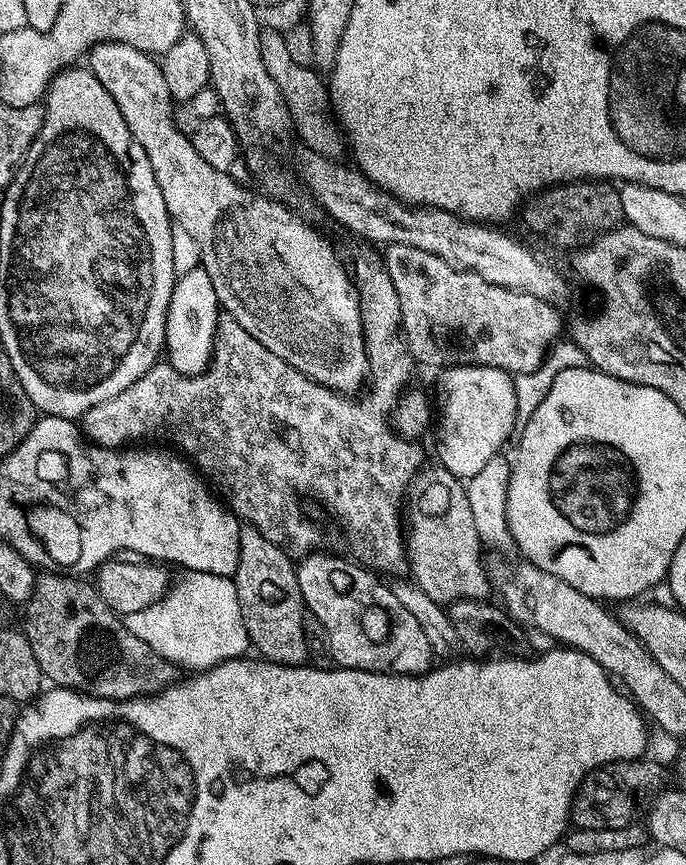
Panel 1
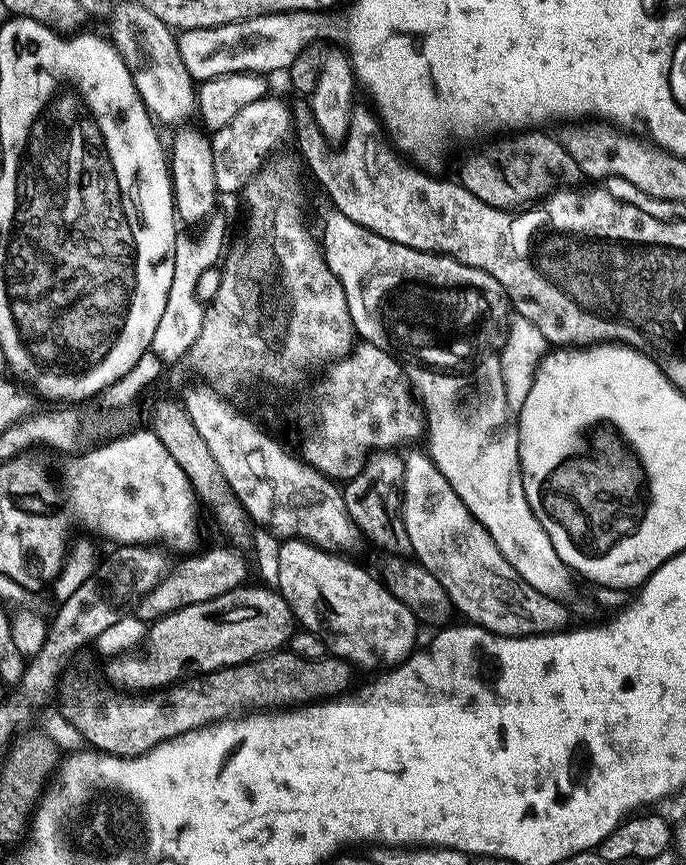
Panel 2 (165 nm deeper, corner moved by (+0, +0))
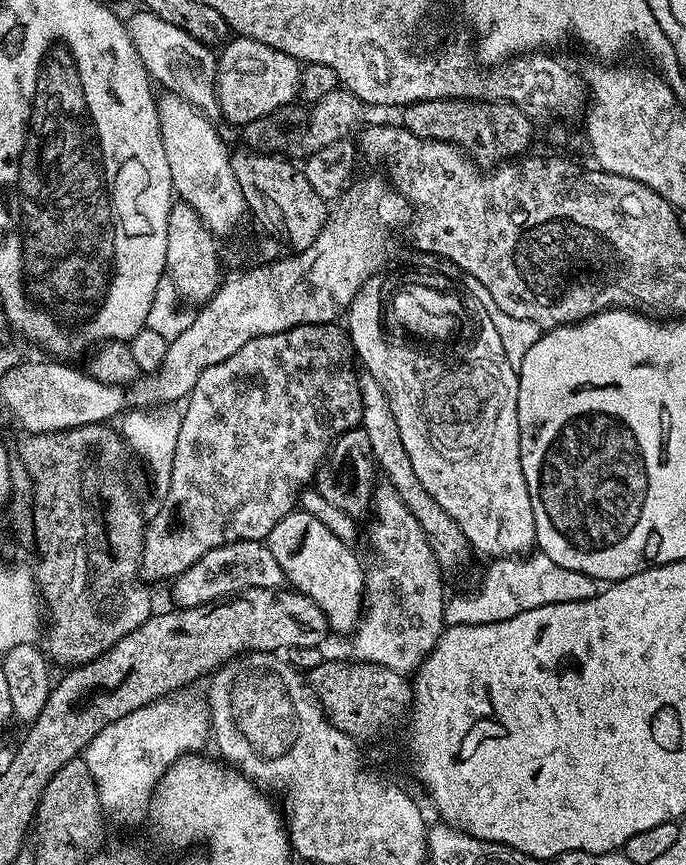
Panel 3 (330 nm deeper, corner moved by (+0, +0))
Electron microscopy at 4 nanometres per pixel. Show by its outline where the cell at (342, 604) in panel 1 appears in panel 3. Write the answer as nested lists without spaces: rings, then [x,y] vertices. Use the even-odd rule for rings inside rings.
[[[299,510],[288,512],[268,535],[269,550],[284,571],[284,579],[295,591],[313,600],[318,610],[326,616],[326,622],[333,633],[351,633],[360,620],[364,607],[364,573],[362,564],[352,553],[353,549],[344,544],[330,529],[322,526],[314,514]]]

